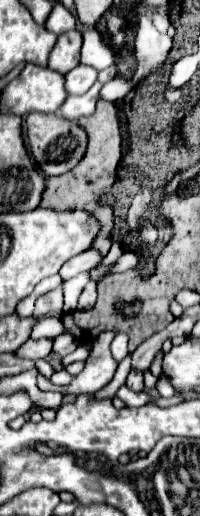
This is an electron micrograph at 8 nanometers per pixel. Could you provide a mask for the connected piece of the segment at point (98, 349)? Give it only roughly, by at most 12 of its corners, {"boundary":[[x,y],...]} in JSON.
{"boundary":[[112,331],[92,343],[86,368],[68,386],[54,386],[42,374],[40,390],[78,396],[104,388],[118,368],[110,354]]}

